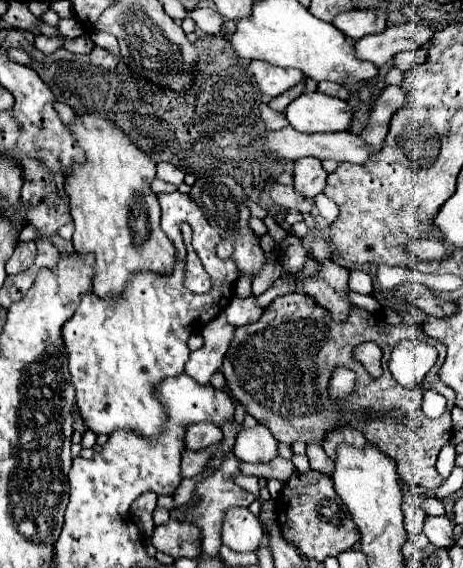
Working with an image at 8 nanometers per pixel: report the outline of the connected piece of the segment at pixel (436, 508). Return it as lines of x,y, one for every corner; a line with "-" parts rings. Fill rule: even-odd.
425,498
421,500
421,506
427,514
433,514
433,516
441,516
445,514
445,508
443,508
443,502
439,498

